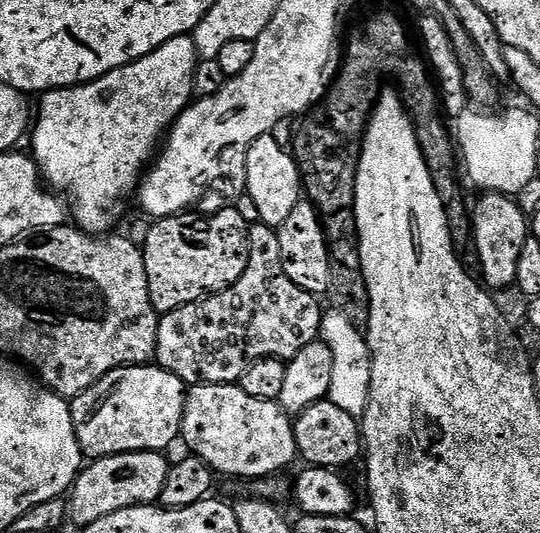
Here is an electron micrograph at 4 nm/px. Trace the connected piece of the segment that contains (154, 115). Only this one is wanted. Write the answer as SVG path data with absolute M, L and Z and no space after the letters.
M178 35L165 41L165 45L153 49L153 53L113 69L91 83L80 83L77 87L56 87L42 92L40 99L43 100L39 107L37 103L33 130L29 135L29 151L39 167L44 184L50 190L66 196L73 208L74 222L82 230L107 233L122 217L123 206L127 203L126 195L132 196L136 192L145 168L156 158L175 120L193 102L196 62L194 38L191 35Z

